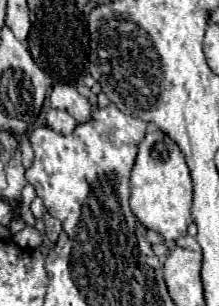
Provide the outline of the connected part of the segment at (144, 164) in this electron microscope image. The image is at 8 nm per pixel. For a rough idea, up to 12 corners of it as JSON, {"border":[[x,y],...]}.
{"border":[[160,130],[140,144],[130,208],[166,242],[192,222],[186,160]]}

